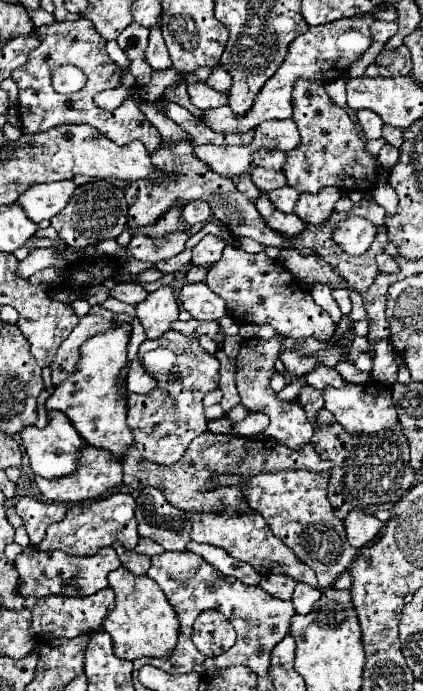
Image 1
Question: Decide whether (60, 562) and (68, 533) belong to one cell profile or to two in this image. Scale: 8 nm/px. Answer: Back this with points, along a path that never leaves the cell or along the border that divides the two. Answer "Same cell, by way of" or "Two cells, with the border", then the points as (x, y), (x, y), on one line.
Two cells, with the border (36, 546), (36, 549), (39, 549), (41, 552), (51, 552), (51, 550), (59, 549), (68, 555), (78, 557), (95, 555), (102, 547), (112, 546)

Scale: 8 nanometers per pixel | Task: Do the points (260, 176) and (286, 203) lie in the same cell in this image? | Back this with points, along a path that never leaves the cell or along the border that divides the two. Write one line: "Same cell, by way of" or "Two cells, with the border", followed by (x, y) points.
Two cells, with the border (267, 194), (271, 193), (274, 189), (279, 189), (280, 187), (286, 186), (287, 184)

